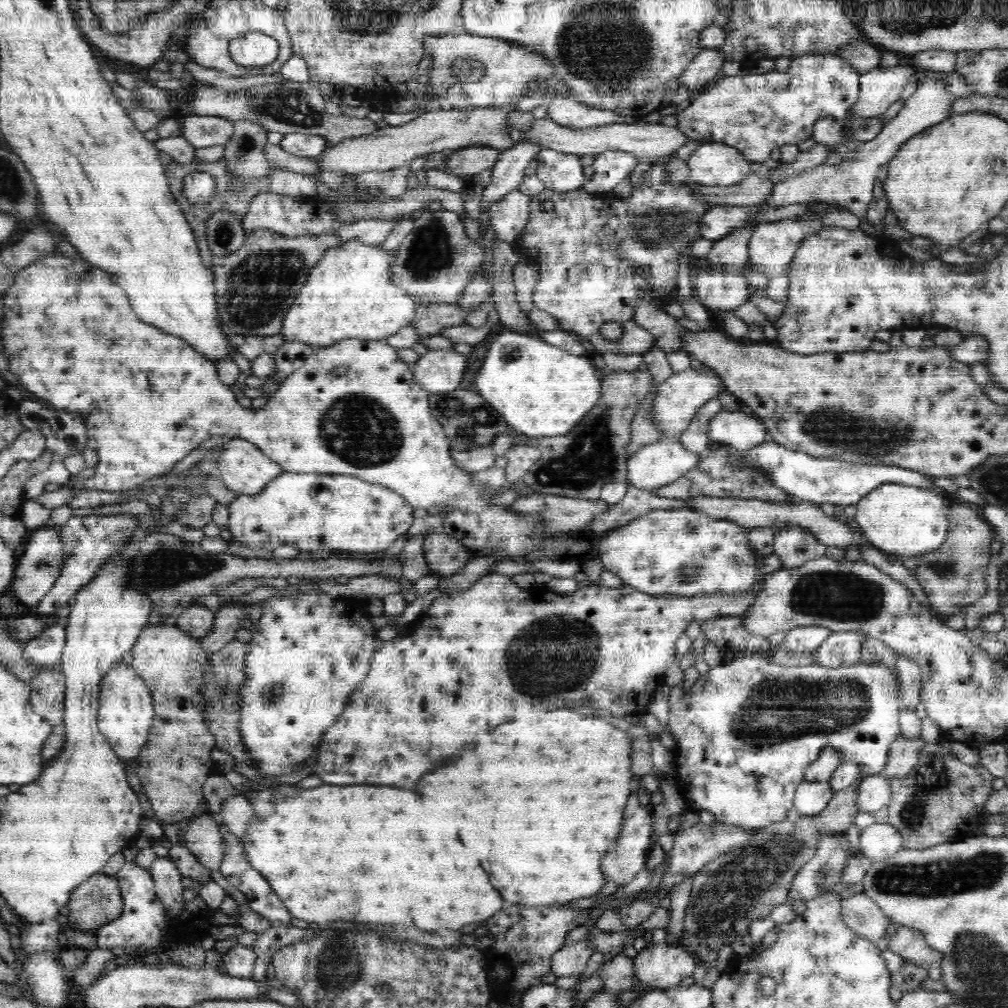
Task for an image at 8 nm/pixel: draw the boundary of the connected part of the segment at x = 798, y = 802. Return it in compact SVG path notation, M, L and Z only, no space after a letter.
M803 781L796 790L793 805L802 816L820 814L836 793L828 781Z

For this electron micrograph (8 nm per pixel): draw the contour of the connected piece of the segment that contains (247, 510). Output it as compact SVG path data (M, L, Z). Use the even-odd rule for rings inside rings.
M283 471L272 478L257 494L240 494L228 504L228 529L236 542L248 548L273 551L281 543L293 544L299 551L320 550L370 553L384 551L399 536L406 535L414 517L415 507L403 495L386 486L376 486L357 476L318 474L311 471Z

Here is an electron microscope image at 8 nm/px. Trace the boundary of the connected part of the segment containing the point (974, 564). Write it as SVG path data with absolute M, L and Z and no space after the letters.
M971 503L954 504L948 518L950 532L945 541L938 550L931 550L917 558L915 578L919 580L930 607L937 612L939 620L964 612L964 608L978 602L988 592L986 568L990 564L990 558L994 556L990 552L994 529L990 524L984 524L980 517Z

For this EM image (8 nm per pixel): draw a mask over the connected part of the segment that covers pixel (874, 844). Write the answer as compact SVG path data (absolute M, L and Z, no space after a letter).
M873 823L861 830L858 837L857 854L868 857L872 862L880 862L886 858L890 858L892 854L903 848L902 835L888 823Z

